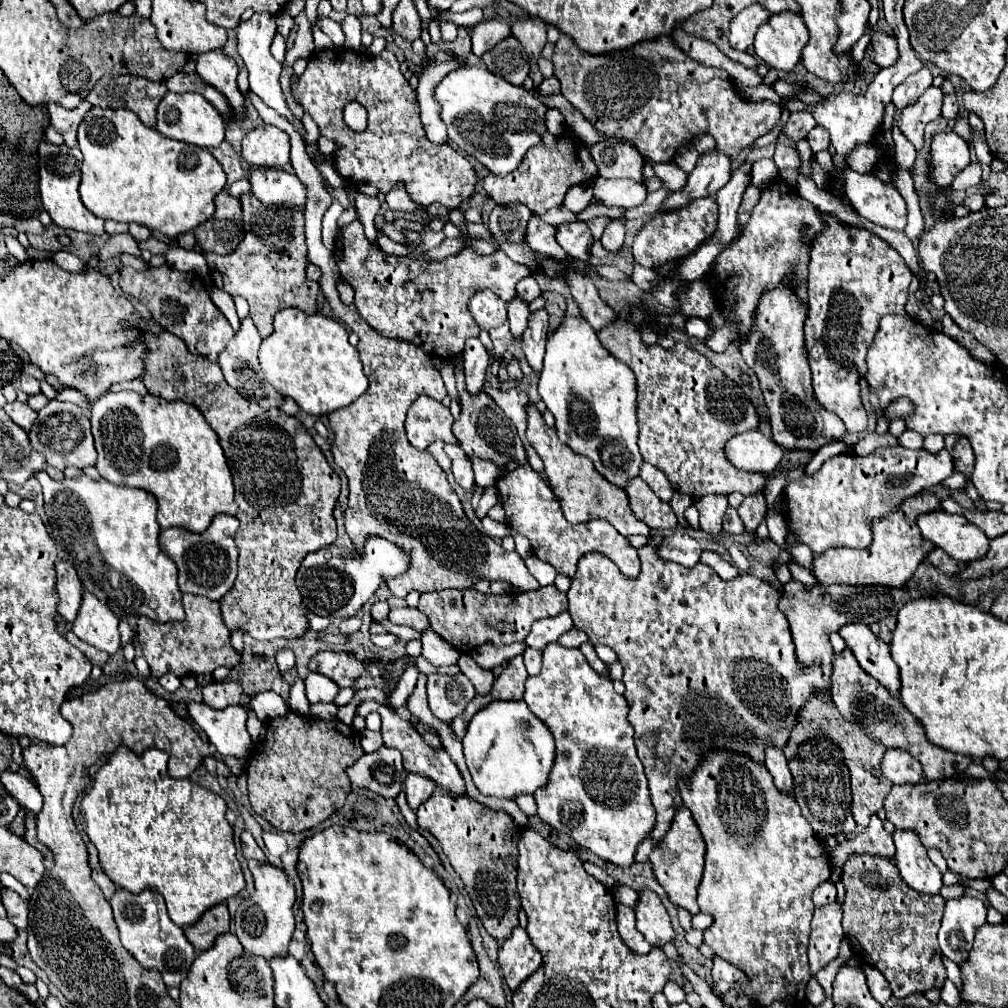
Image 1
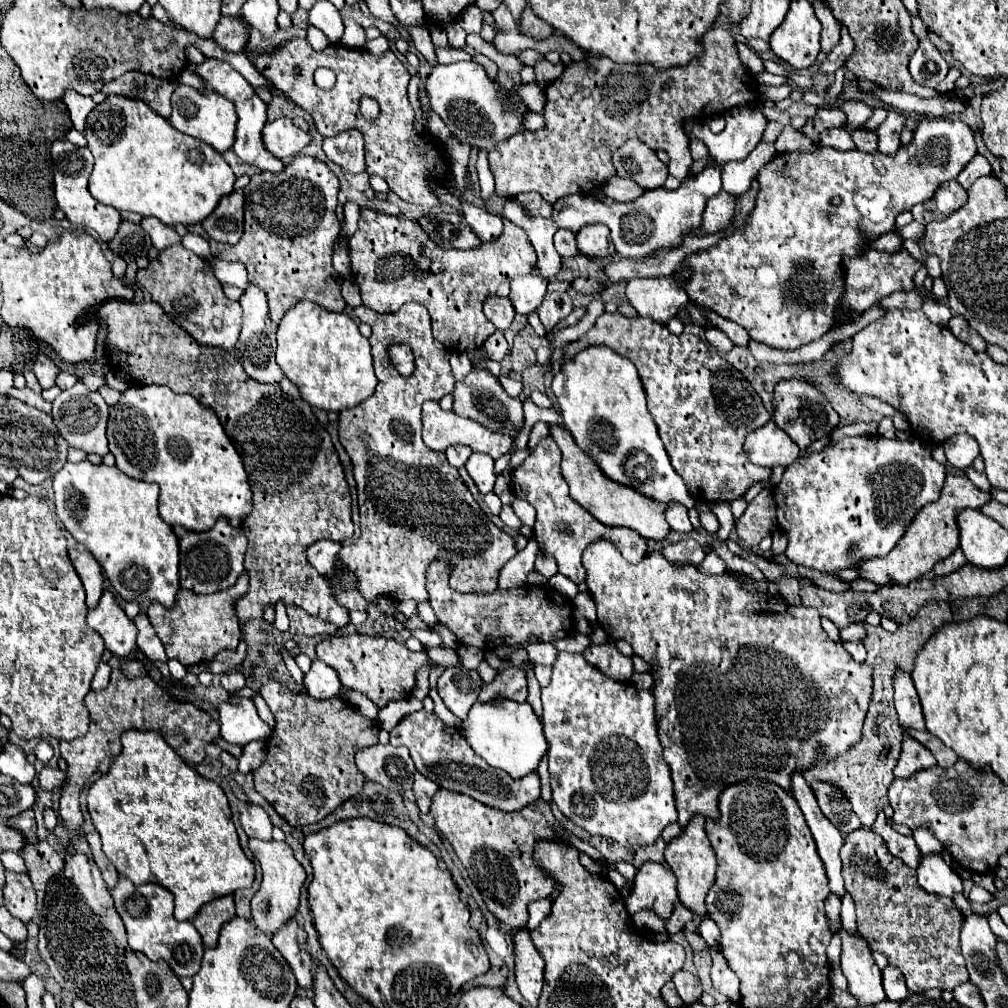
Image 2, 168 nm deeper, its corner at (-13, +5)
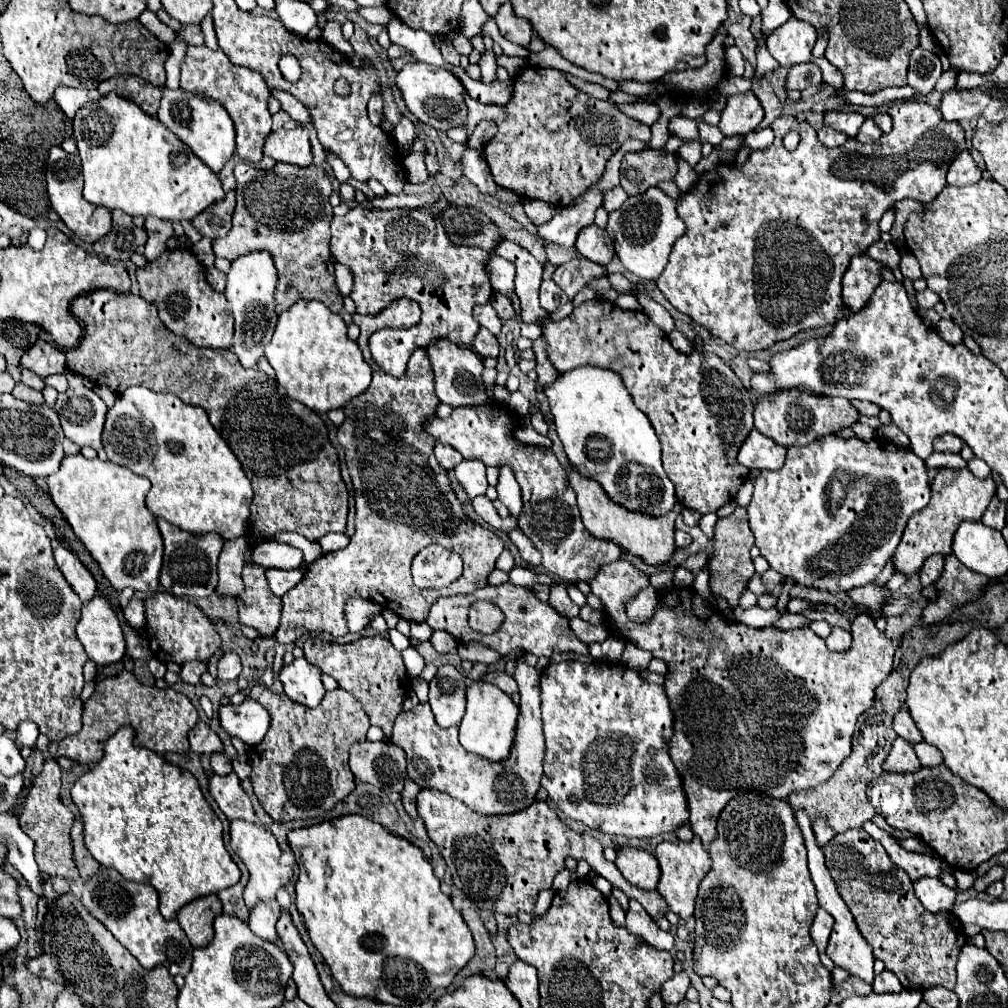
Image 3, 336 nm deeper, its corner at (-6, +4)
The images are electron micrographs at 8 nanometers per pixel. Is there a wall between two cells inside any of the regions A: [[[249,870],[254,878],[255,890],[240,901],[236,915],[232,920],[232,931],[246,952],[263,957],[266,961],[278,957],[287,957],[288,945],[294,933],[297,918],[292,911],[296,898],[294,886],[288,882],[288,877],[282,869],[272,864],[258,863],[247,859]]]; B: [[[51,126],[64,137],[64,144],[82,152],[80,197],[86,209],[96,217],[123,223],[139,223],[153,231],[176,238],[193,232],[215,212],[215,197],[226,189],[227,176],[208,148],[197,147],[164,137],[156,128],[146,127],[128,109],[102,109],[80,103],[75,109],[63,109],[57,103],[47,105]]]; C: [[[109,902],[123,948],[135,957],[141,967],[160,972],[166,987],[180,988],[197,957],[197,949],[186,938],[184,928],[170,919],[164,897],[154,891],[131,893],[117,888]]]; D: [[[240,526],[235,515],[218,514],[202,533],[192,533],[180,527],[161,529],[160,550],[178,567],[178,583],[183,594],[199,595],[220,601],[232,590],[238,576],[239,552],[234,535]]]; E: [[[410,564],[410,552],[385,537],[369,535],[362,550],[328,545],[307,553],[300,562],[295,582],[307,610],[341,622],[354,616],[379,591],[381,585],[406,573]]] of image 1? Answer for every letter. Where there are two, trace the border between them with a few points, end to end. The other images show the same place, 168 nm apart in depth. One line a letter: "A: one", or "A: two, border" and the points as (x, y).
A: one
B: two, border (92, 107), (85, 113), (78, 125), (76, 131), (78, 147)
C: one
D: one
E: one

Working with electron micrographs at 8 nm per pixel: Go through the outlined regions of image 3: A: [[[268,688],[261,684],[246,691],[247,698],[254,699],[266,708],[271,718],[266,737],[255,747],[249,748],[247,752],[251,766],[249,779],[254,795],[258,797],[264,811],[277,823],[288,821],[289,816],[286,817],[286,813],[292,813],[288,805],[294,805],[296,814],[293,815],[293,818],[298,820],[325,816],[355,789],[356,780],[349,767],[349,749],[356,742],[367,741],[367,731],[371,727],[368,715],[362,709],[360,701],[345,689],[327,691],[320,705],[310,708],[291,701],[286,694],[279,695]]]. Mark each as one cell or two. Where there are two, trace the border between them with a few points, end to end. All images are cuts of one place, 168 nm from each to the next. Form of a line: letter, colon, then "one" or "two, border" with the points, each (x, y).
A: one

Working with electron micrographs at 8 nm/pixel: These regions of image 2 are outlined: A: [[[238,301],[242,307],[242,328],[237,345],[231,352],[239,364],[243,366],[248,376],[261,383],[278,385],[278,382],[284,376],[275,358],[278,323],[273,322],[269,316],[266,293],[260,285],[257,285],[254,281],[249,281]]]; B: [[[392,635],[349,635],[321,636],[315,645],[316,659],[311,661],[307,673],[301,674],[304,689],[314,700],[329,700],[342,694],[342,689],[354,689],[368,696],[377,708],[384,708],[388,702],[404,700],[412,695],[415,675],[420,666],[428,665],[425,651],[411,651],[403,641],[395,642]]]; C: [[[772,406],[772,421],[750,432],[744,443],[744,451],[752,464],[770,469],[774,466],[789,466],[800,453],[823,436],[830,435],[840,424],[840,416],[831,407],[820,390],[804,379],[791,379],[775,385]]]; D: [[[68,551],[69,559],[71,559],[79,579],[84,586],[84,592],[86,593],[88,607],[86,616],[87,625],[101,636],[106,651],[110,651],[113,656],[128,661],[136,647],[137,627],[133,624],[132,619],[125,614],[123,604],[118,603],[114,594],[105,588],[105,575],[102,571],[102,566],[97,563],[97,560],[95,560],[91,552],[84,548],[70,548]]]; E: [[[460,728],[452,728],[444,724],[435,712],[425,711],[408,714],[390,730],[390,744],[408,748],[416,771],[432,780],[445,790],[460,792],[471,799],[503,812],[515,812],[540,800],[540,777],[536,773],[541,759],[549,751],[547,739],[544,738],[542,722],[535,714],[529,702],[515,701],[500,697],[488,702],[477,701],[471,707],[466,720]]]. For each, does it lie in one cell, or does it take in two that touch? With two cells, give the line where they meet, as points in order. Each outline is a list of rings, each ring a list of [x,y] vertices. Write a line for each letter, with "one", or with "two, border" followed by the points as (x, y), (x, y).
A: one
B: two, border (316, 659), (321, 659), (335, 672), (343, 687)
C: two, border (772, 420), (786, 435), (802, 450)
D: two, border (105, 588), (95, 606), (88, 609)
E: two, border (460, 728), (470, 747), (494, 768), (506, 771), (513, 778), (535, 771)

